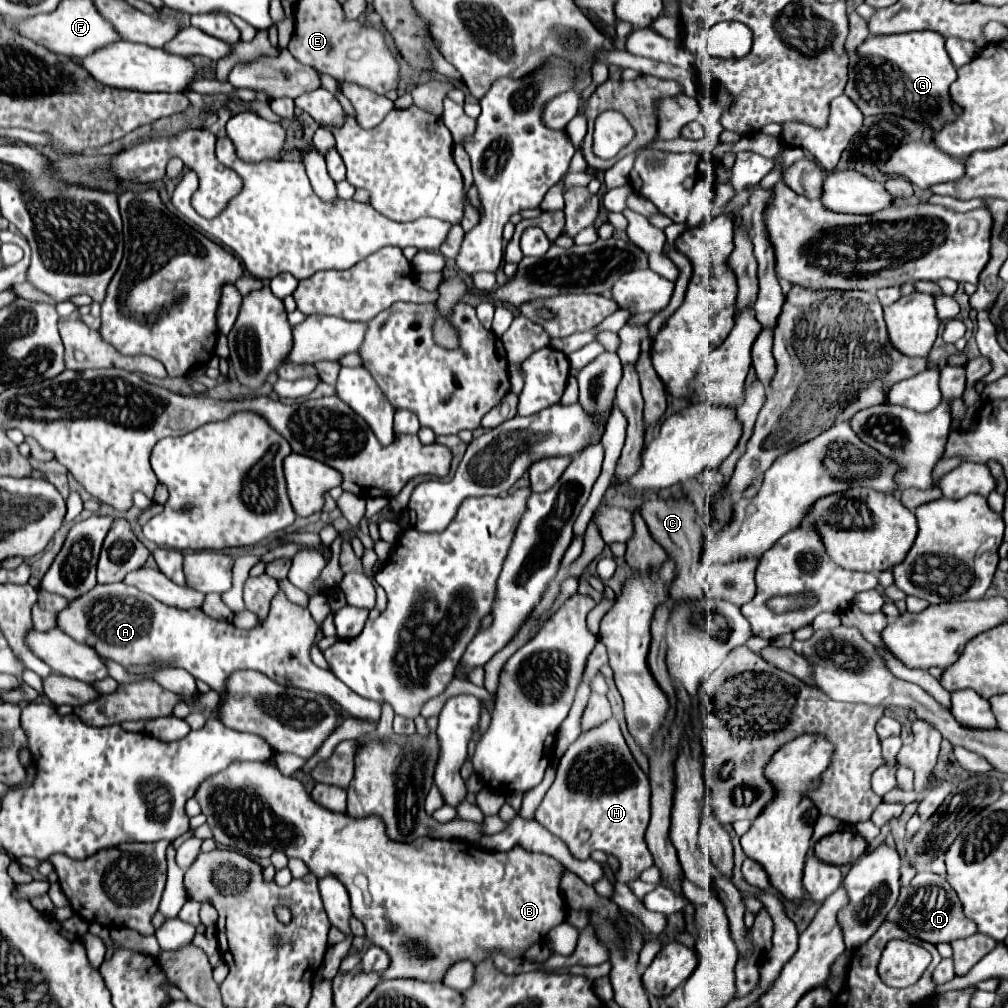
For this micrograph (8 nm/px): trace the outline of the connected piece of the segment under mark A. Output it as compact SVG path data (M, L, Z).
M124 582L106 586L98 584L92 592L76 598L58 614L58 628L74 640L92 646L102 658L110 658L124 668L144 664L184 668L196 680L202 680L212 690L216 690L220 694L220 704L228 694L226 680L232 672L258 670L276 680L280 686L312 690L332 698L352 718L368 720L374 724L380 720L378 702L356 696L356 692L344 686L336 676L332 676L332 672L312 664L308 650L314 644L318 624L312 620L308 608L292 604L282 590L272 600L268 620L262 626L246 632L238 630L234 624L210 618L200 608L178 610L160 604L156 598Z

